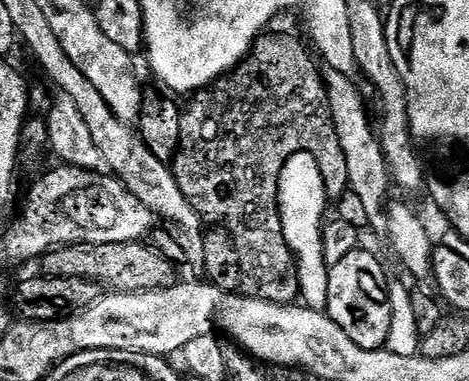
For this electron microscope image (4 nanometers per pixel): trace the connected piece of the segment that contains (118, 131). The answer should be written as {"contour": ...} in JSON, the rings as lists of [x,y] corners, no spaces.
{"contour":[[[42,41],[37,53],[38,58],[47,59],[45,69],[51,65],[53,73],[59,84],[58,90],[51,101],[54,101],[49,116],[45,119],[45,133],[49,137],[53,134],[53,127],[61,125],[65,135],[75,132],[79,137],[84,136],[84,127],[79,125],[79,115],[87,127],[89,137],[93,143],[92,148],[99,151],[104,161],[121,177],[128,191],[133,193],[149,210],[157,213],[165,219],[174,219],[183,234],[180,235],[179,247],[183,251],[190,267],[197,275],[206,274],[207,256],[204,251],[204,243],[195,233],[197,215],[192,206],[184,197],[180,189],[180,182],[176,179],[172,168],[164,161],[157,159],[148,149],[147,141],[137,134],[129,133],[129,129],[118,121],[110,110],[103,97],[91,85],[85,85],[65,63],[63,57],[57,51],[57,45],[53,41]]]}

